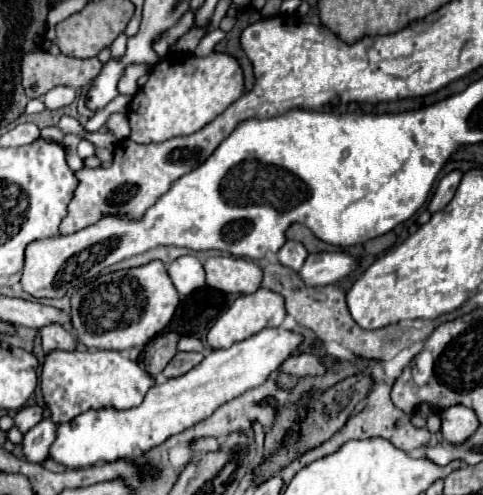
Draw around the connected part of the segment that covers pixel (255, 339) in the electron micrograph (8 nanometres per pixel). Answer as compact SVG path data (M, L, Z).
M265 327L257 335L233 343L227 349L213 349L207 357L189 373L159 381L143 399L139 407L117 411L117 409L91 409L75 419L61 423L57 439L51 445L51 459L73 467L91 467L97 461L117 461L135 453L145 453L171 435L199 423L209 417L221 403L243 395L245 391L263 385L283 361L297 351L303 343L303 335L287 331L283 327Z

